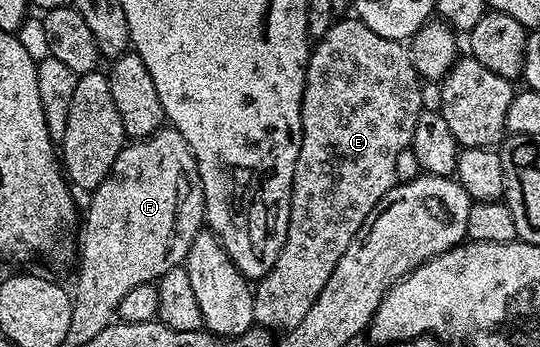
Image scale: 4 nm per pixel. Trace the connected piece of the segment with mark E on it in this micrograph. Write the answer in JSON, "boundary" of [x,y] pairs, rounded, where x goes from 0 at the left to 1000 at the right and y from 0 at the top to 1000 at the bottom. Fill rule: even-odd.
{"boundary":[[[644,46],[639,61],[635,55],[617,61],[611,89],[604,89],[604,101],[589,110],[576,133],[570,159],[570,202],[563,231],[563,271],[556,311],[559,412],[552,435],[552,470],[541,519],[541,582],[537,585],[537,643],[530,666],[530,700],[504,778],[472,813],[467,847],[470,928],[480,945],[498,954],[513,954],[511,948],[539,954],[544,942],[552,942],[552,931],[559,931],[559,919],[567,919],[567,896],[574,896],[574,885],[581,885],[581,862],[589,862],[589,850],[596,850],[611,793],[619,793],[619,769],[626,769],[626,746],[633,746],[633,735],[641,735],[641,712],[648,712],[648,689],[656,689],[656,677],[663,677],[663,666],[678,643],[685,608],[693,608],[693,597],[700,597],[707,562],[720,556],[737,530],[731,504],[737,447],[761,421],[767,401],[767,366],[774,354],[774,331],[787,311],[785,268],[778,259],[781,225],[770,207],[770,184],[763,173],[757,133],[730,112],[715,112],[707,101],[700,101],[700,89],[685,89],[685,78],[678,78],[678,66],[670,66],[657,46]]]}

